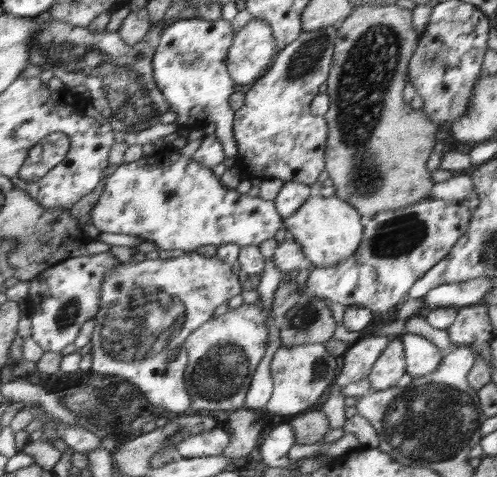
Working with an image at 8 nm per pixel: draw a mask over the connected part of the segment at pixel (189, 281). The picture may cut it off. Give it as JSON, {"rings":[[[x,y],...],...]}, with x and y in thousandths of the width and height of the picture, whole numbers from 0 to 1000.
{"rings":[[[372,530],[368,537],[356,541],[340,541],[336,545],[288,545],[284,551],[266,549],[264,553],[245,553],[223,572],[215,574],[209,585],[207,612],[203,614],[203,650],[201,656],[189,667],[191,683],[187,694],[185,713],[185,776],[201,780],[203,784],[235,786],[243,792],[256,795],[276,816],[280,816],[300,841],[300,849],[320,855],[332,855],[344,862],[348,870],[374,866],[386,851],[386,832],[380,818],[372,811],[372,771],[376,767],[378,738],[372,734],[368,719],[372,711],[392,690],[400,688],[408,675],[416,675],[429,667],[433,646],[445,637],[459,637],[461,629],[477,616],[485,616],[485,595],[481,595],[481,579],[469,574],[465,556],[453,551],[439,539],[412,539],[394,530]]]}

